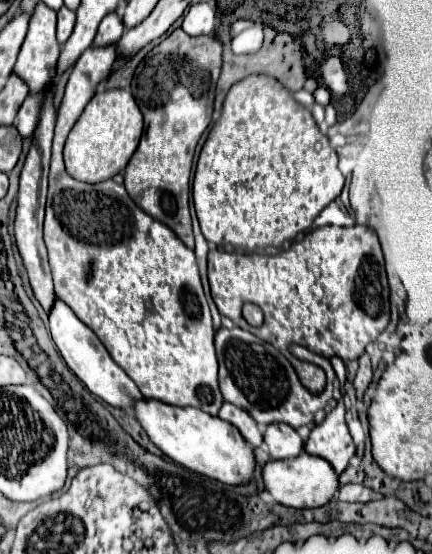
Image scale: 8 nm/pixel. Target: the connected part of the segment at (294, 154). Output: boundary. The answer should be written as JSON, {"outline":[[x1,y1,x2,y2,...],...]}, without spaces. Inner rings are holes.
{"outline":[[249,76,241,82,237,82,229,92,227,92,227,98,223,102,223,110,221,110,221,116,219,120,213,124,205,144,203,144,203,150,201,150,201,156,199,156,199,162,197,162,197,168,195,168,195,178,193,178,193,206,195,206,195,214,199,218,199,224,201,224,201,232,203,236,207,238,207,242,213,242,217,246,223,246,223,244,231,244,235,248,247,248,247,250,253,250,253,248,265,248,265,246,281,246,285,240,293,240,299,232,307,230,313,220,317,218,317,214,327,206,331,204,339,194,341,194,341,188,343,188,343,174,339,172,337,168,337,154,335,150,329,146,329,138,323,136,311,116,311,112,303,106,299,106,291,94,279,84,275,82,273,78,269,76]]}

